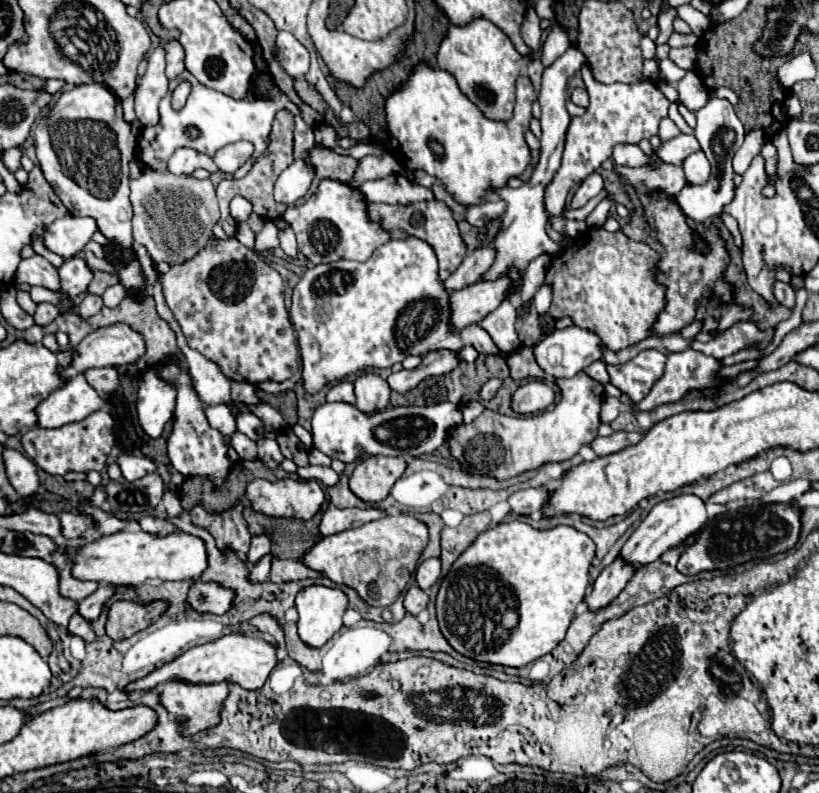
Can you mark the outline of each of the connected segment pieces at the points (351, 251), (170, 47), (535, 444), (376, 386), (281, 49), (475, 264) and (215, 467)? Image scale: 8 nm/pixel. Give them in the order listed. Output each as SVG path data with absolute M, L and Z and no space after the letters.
M322 181L310 199L300 205L290 205L282 217L296 233L298 251L304 253L304 257L314 265L334 263L340 259L366 261L376 247L390 239L390 231L386 231L380 221L370 217L362 191L342 181Z
M166 39L166 75L178 77L184 71L184 49L176 39Z
M586 373L560 379L556 385L562 389L562 397L550 411L507 417L484 409L472 423L458 425L448 439L452 455L468 473L492 475L496 479L508 479L550 461L572 459L584 443L598 437L600 405L606 397L604 385L590 379Z
M366 371L360 377L356 377L354 389L356 389L356 405L362 411L384 409L390 403L392 393L390 385L386 383L386 379L382 379L372 371Z
M286 31L278 33L276 57L280 65L286 69L286 73L290 73L292 77L304 75L310 67L310 57L306 47L292 33L286 33Z
M492 245L468 251L466 261L462 261L462 265L444 281L446 289L458 291L458 289L464 289L466 285L480 281L480 277L492 267L494 259L496 259L496 249Z
M162 361L162 365L156 367L158 375L170 383L176 385L178 389L178 397L176 397L176 421L174 421L174 431L168 439L168 457L172 467L182 473L184 477L192 477L192 475L208 475L214 477L214 483L218 485L218 481L222 481L222 477L226 477L226 473L230 471L232 463L226 459L226 441L224 437L212 429L204 417L204 403L200 401L200 397L196 395L196 391L192 389L192 379L188 373L182 371L180 365L174 365L170 361Z

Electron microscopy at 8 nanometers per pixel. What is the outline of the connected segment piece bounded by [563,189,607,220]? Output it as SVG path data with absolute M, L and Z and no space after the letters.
M603 189L597 196L590 199L590 201L582 208L576 210L564 210L563 216L569 219L578 219L578 220L585 220L588 215L594 210L596 205L600 203L605 197L607 193L605 189Z

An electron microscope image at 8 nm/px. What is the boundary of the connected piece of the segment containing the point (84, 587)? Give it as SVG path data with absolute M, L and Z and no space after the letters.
M60 563L60 593L68 599L74 599L74 601L82 601L86 597L90 597L96 589L98 589L98 583L96 581L80 581L72 575L72 565L70 563Z

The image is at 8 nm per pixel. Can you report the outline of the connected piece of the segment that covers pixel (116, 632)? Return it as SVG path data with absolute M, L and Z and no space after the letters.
M116 601L108 609L106 633L112 639L126 639L140 629L146 629L154 619L158 619L164 611L164 603L152 603L148 607L140 607L128 601Z

